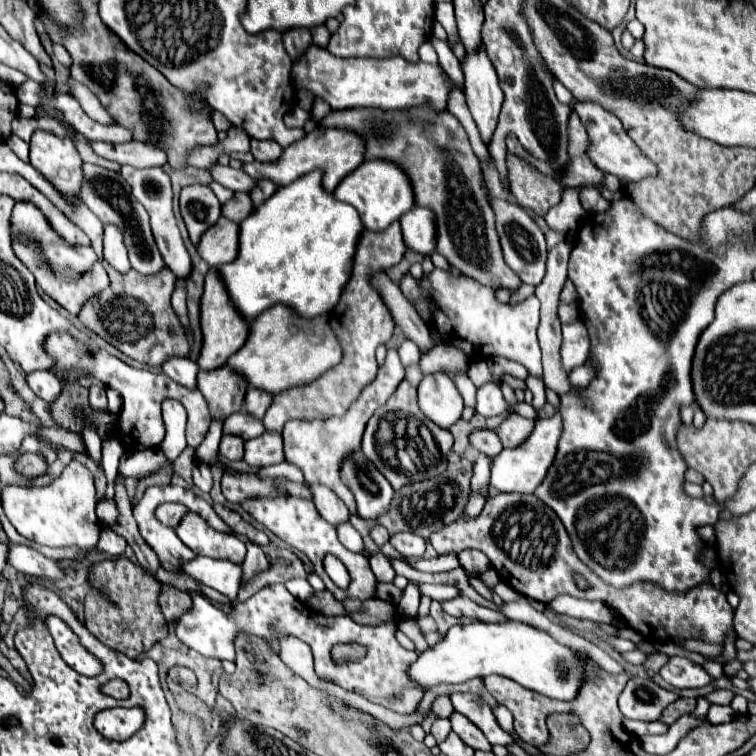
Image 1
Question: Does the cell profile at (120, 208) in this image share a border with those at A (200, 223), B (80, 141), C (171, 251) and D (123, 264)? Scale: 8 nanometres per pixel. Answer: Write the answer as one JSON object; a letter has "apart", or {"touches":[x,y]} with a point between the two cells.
{"A":"apart","B":{"touches":[101,165]},"C":{"touches":[147,214]},"D":{"touches":[123,241]}}

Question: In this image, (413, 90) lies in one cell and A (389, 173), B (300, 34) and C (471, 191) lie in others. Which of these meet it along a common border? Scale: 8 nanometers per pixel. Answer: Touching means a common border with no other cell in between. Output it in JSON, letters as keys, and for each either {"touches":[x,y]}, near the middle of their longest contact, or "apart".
{"A":"apart","B":{"touches":[303,52]},"C":{"touches":[392,109]}}

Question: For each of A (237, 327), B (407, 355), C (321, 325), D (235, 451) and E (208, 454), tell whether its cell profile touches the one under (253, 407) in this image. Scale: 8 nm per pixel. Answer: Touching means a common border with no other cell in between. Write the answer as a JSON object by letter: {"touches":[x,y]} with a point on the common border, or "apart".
{"A":"apart","B":"apart","C":{"touches":[261,390]},"D":"apart","E":"apart"}

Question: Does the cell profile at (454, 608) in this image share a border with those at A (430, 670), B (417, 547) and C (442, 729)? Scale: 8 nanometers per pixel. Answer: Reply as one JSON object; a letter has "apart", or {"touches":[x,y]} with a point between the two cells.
{"A":{"touches":[489,622]},"B":"apart","C":"apart"}

